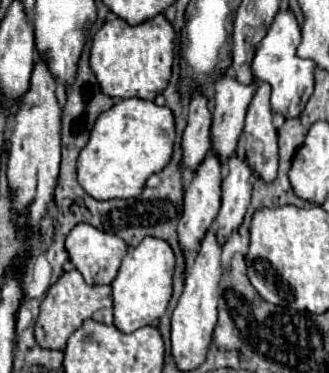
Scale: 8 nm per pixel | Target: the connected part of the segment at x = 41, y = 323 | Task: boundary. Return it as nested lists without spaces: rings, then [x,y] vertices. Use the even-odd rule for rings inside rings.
[[[78,270],[64,272],[56,284],[46,292],[40,304],[40,314],[34,326],[34,338],[40,348],[64,350],[68,336],[82,326],[84,320],[96,320],[102,324],[112,324],[112,288],[110,286],[88,286]]]

